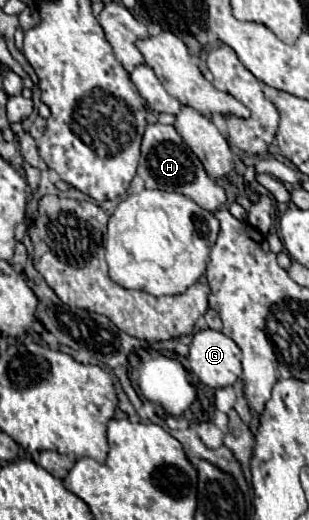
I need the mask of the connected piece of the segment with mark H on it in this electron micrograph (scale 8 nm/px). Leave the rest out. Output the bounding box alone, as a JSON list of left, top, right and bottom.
[138,123,226,211]

